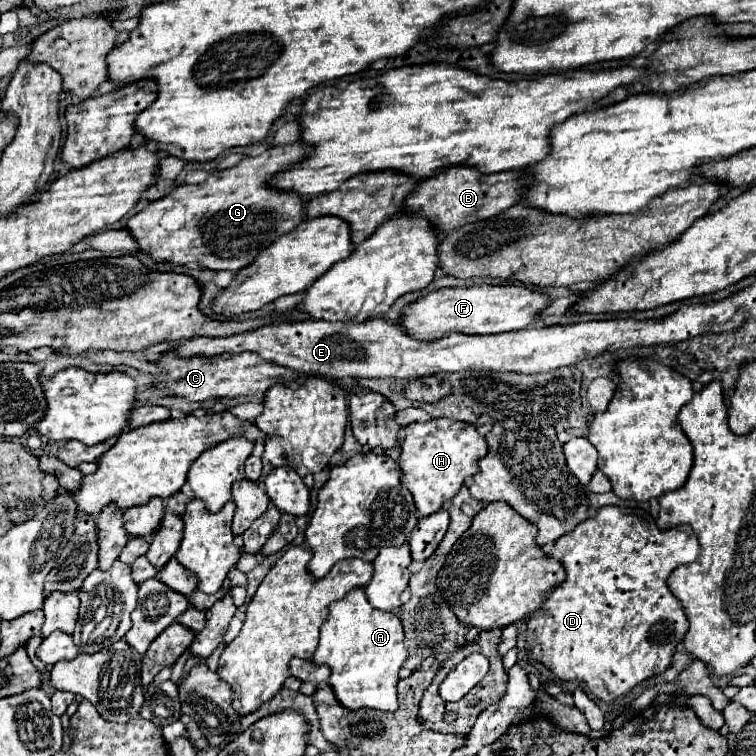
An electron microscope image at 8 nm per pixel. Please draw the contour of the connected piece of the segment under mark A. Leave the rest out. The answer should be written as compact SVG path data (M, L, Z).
M354 588L340 602L330 606L328 620L320 628L320 644L312 660L316 664L326 664L332 670L328 684L332 686L338 702L342 702L346 708L358 710L366 706L394 712L398 708L398 670L406 656L404 632L398 614L374 608L366 600L364 590Z

